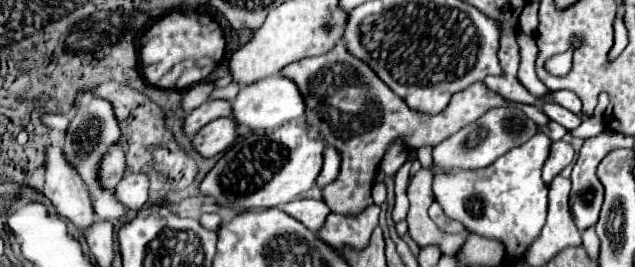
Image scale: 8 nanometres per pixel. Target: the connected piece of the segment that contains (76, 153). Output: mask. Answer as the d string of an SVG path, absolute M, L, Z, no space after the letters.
M82 89L76 95L74 101L74 117L70 119L70 125L66 129L66 137L64 137L64 157L66 161L78 171L78 175L82 177L82 181L86 183L90 197L92 197L92 207L98 219L118 219L124 215L124 207L122 203L116 199L116 195L112 191L106 191L100 183L100 163L106 157L106 153L110 151L110 147L114 147L120 141L120 123L114 115L114 107L108 99L98 97L92 89Z

